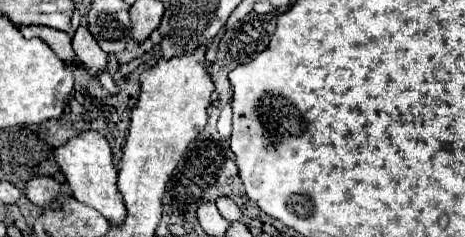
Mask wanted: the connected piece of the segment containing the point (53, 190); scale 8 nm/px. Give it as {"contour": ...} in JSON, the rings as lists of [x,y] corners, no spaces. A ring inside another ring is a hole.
{"contour":[[[35,176],[25,184],[27,198],[37,206],[51,208],[51,204],[55,204],[51,200],[55,200],[55,196],[59,196],[61,190],[63,190],[63,186],[59,182],[55,182],[51,176]]]}

